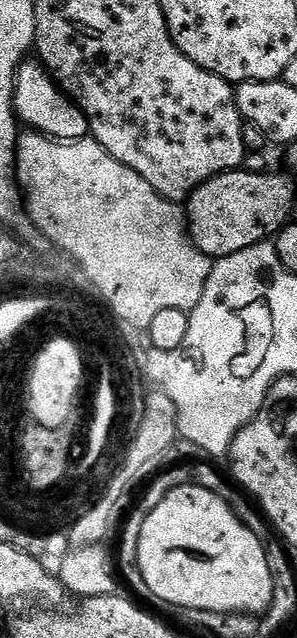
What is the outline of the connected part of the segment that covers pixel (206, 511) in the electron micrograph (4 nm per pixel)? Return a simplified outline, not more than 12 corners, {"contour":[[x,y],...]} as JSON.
{"contour":[[173,487],[139,533],[144,590],[186,612],[273,604],[259,537]]}

